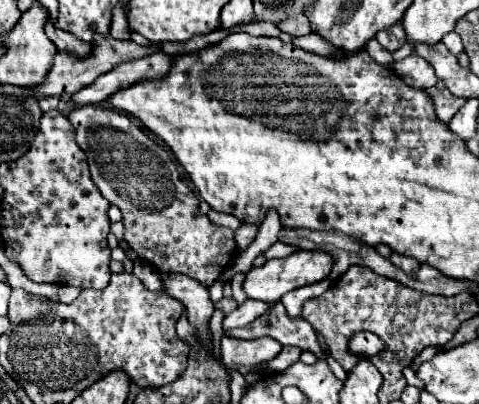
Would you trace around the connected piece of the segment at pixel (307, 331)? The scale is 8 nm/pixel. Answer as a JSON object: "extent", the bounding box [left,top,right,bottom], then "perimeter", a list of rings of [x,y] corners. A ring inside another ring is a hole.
{"extent":[229,303,323,359],"perimeter":[[[275,303],[265,315],[257,317],[249,327],[229,331],[229,335],[239,339],[273,337],[281,345],[297,345],[301,349],[313,351],[319,359],[323,359],[321,347],[315,337],[315,329],[305,319],[289,317],[283,303]]]}

